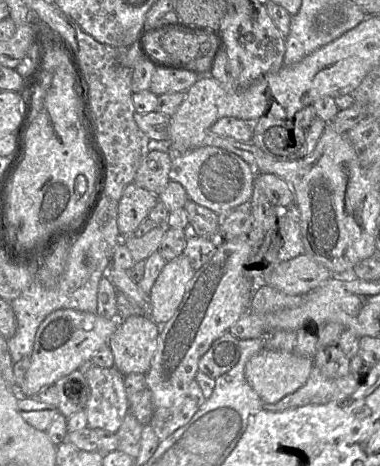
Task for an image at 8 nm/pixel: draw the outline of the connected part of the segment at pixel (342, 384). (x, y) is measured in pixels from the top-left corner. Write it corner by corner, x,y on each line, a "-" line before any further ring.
313,367
306,383
277,403
263,403
263,410
282,412
306,405
323,405
353,394
360,384
352,373
341,378
329,378
319,368

